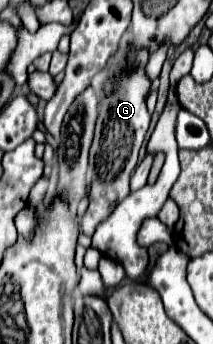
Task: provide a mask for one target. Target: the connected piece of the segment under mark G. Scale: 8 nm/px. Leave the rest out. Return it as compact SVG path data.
M122 42L116 52L106 62L100 72L100 104L98 104L98 120L94 128L94 138L90 146L90 162L94 164L94 174L90 180L88 192L88 210L82 218L82 232L92 236L96 224L100 224L116 202L130 194L128 180L138 164L138 152L144 142L144 134L148 132L150 112L146 108L146 96L150 90L150 78L146 76L146 62L150 52L146 48L134 50L130 42Z

